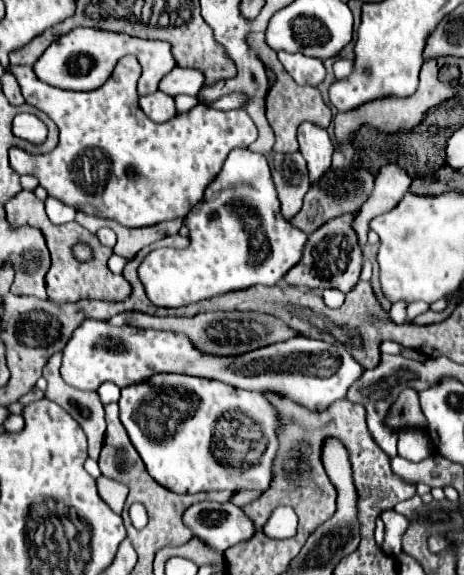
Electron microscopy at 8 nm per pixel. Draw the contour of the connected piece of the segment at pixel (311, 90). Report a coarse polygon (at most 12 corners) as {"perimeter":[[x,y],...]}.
{"perimeter":[[257,37],[277,81],[267,95],[275,151],[299,149],[303,121],[327,127],[331,109],[317,87],[301,87]]}

